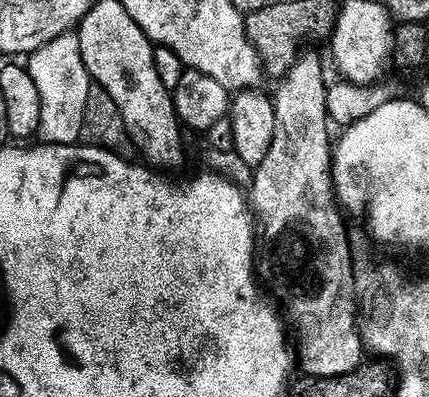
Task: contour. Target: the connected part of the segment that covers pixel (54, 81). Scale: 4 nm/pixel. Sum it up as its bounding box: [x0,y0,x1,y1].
[26,37,94,145]

